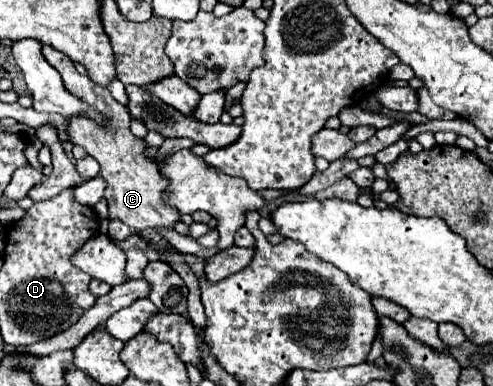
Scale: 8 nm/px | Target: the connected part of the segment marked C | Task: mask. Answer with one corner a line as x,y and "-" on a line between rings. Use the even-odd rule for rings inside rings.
45,44
43,56
55,70
59,70
65,88
73,96
79,96
85,104
89,104
93,110
101,112
109,120
109,124
97,124
97,120
89,120
87,116
73,116
73,120
67,120
69,142
75,146
83,146
87,154
97,158
97,162
101,164
99,176
107,182
105,198
109,202
109,218
119,218
133,230
173,226
179,220
179,214
175,208
161,200
161,194
167,188
169,180
165,180
161,172
157,172
157,164
153,164
153,160
145,160
145,156
141,156
141,140
135,138
129,130
131,118
127,108
119,104
105,86
99,86
91,82
87,76
79,74
73,62
63,52
57,52
53,50
53,46

